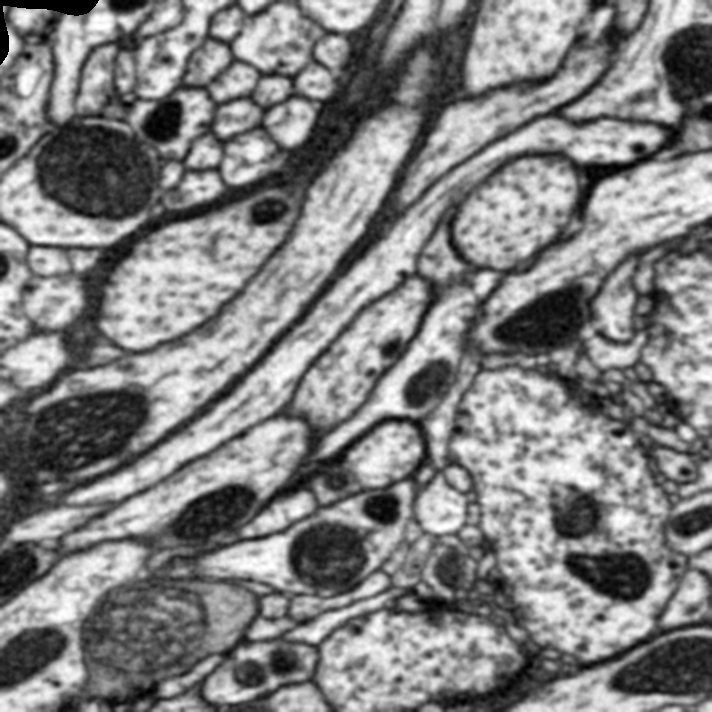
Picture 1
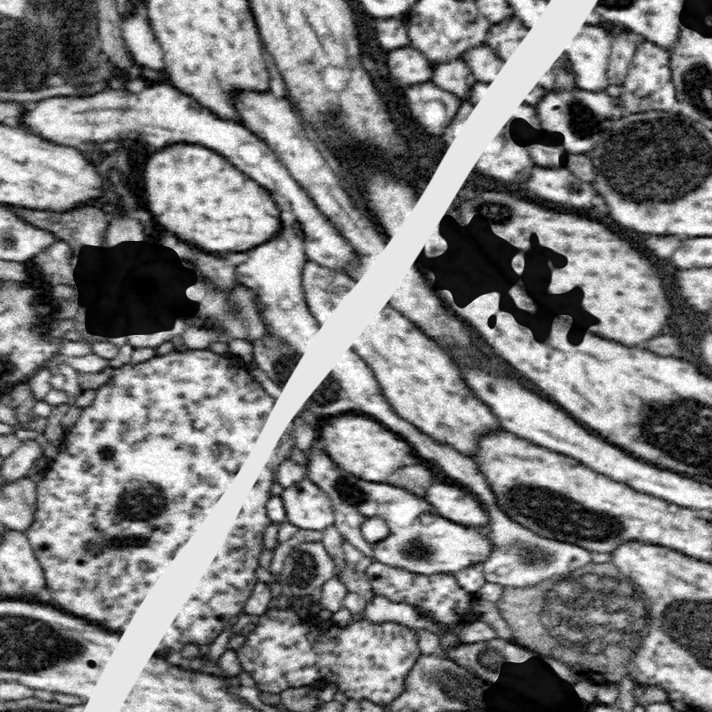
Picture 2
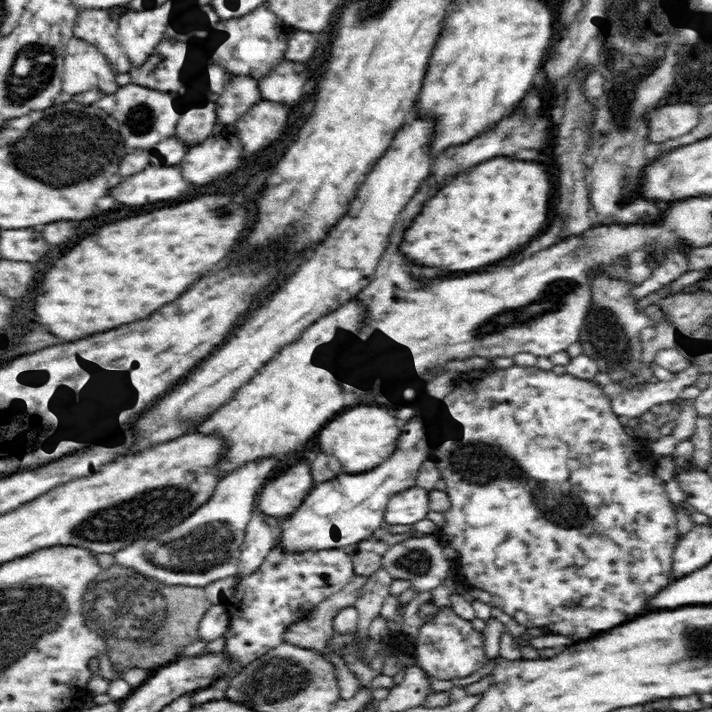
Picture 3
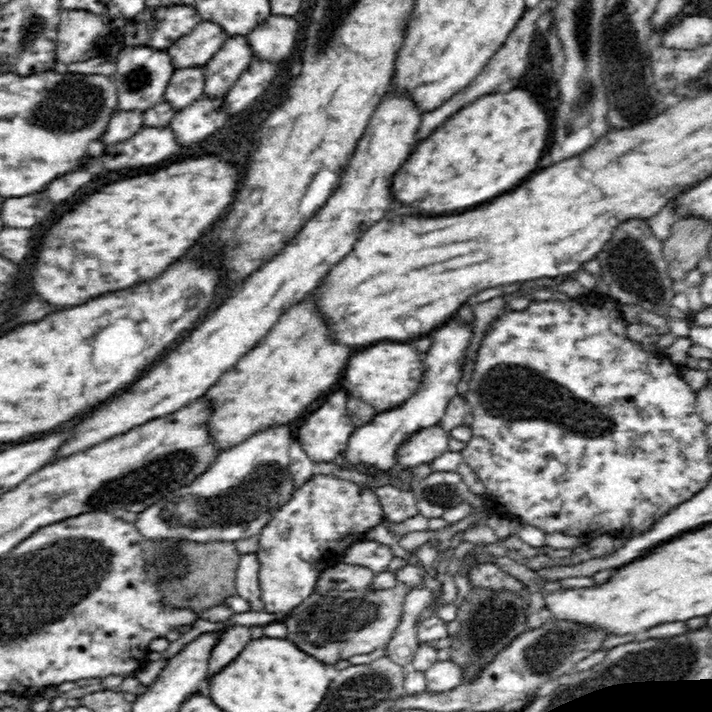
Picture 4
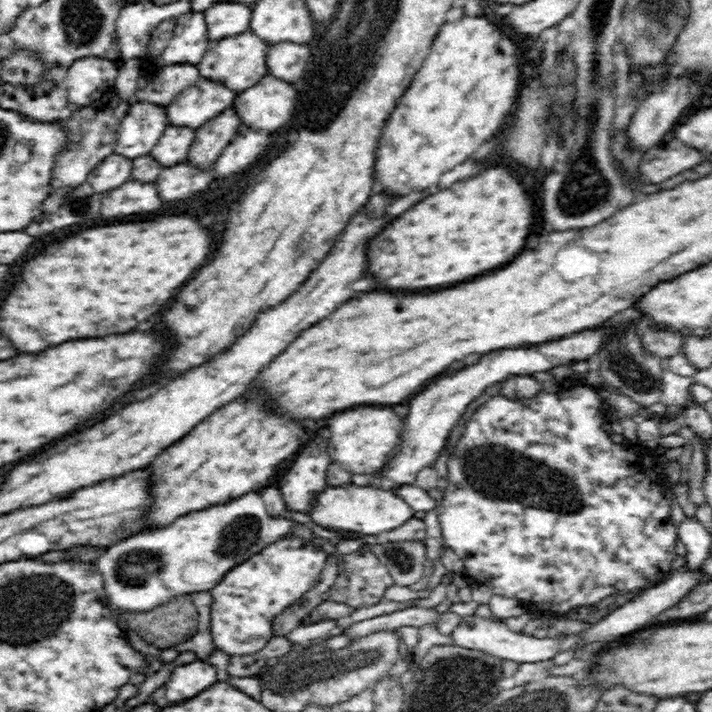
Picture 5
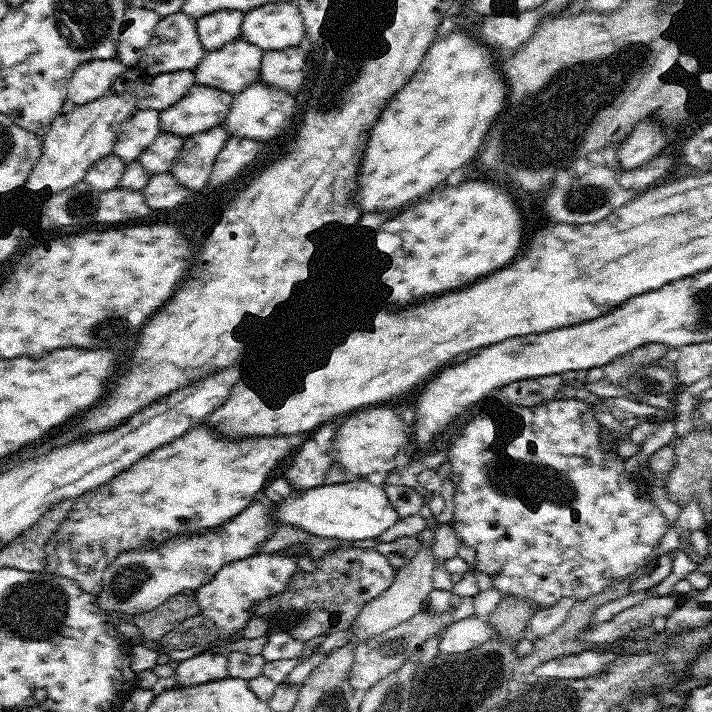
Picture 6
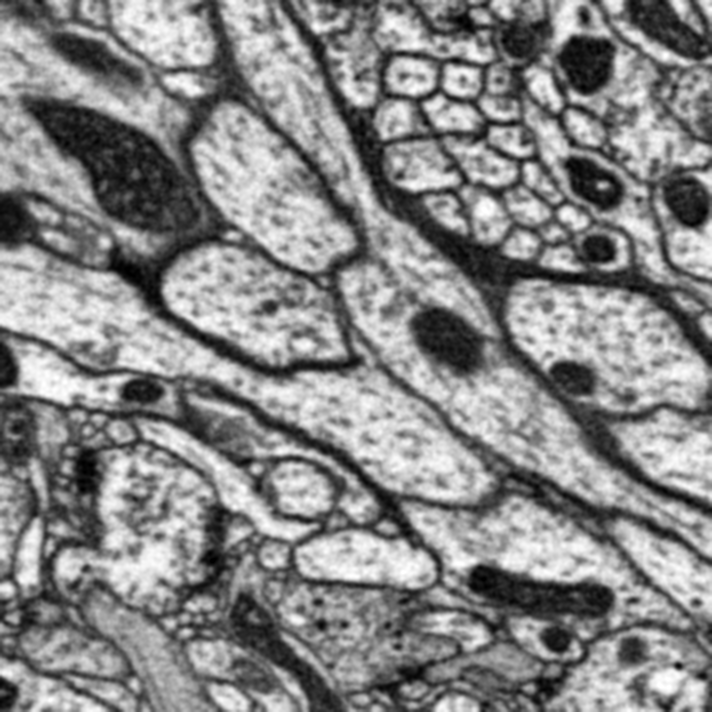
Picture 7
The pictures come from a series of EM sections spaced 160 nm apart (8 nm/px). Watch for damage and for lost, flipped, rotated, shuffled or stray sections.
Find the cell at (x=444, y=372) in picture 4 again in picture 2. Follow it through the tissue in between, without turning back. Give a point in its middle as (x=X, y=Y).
(x=422, y=543)

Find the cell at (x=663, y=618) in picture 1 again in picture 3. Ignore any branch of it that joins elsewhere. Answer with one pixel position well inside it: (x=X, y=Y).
(x=700, y=547)

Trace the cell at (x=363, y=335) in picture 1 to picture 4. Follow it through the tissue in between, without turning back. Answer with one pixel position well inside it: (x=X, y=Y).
(x=298, y=362)

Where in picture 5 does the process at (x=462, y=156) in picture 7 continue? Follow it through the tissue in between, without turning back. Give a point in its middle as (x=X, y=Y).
(x=202, y=102)

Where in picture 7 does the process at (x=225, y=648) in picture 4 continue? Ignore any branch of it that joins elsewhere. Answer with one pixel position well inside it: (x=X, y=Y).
(x=453, y=704)

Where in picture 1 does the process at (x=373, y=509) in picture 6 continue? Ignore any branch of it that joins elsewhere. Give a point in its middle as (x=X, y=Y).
(x=441, y=510)

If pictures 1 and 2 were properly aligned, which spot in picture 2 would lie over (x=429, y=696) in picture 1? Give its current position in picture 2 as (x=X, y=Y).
(x=323, y=690)

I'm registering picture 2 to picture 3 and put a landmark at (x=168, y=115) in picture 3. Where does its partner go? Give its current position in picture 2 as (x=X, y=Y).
(x=558, y=125)

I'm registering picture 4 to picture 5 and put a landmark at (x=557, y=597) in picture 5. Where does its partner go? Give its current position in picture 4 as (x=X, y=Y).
(x=593, y=518)

